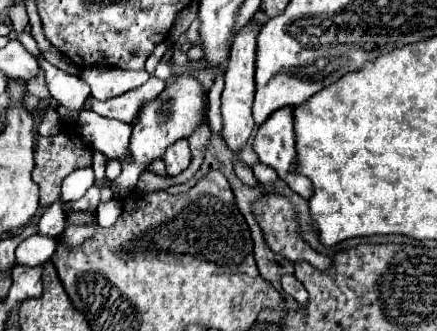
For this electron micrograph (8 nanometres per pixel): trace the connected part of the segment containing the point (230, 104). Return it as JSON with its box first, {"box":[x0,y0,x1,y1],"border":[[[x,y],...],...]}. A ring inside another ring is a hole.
{"box":[221,21,261,153],"border":[[[251,21],[241,33],[235,37],[235,43],[229,51],[229,65],[225,73],[225,91],[221,95],[221,115],[223,115],[223,139],[227,147],[233,153],[239,153],[241,147],[249,141],[253,131],[253,117],[251,117],[251,105],[253,105],[253,93],[255,93],[255,35],[261,29],[255,21]]]}

